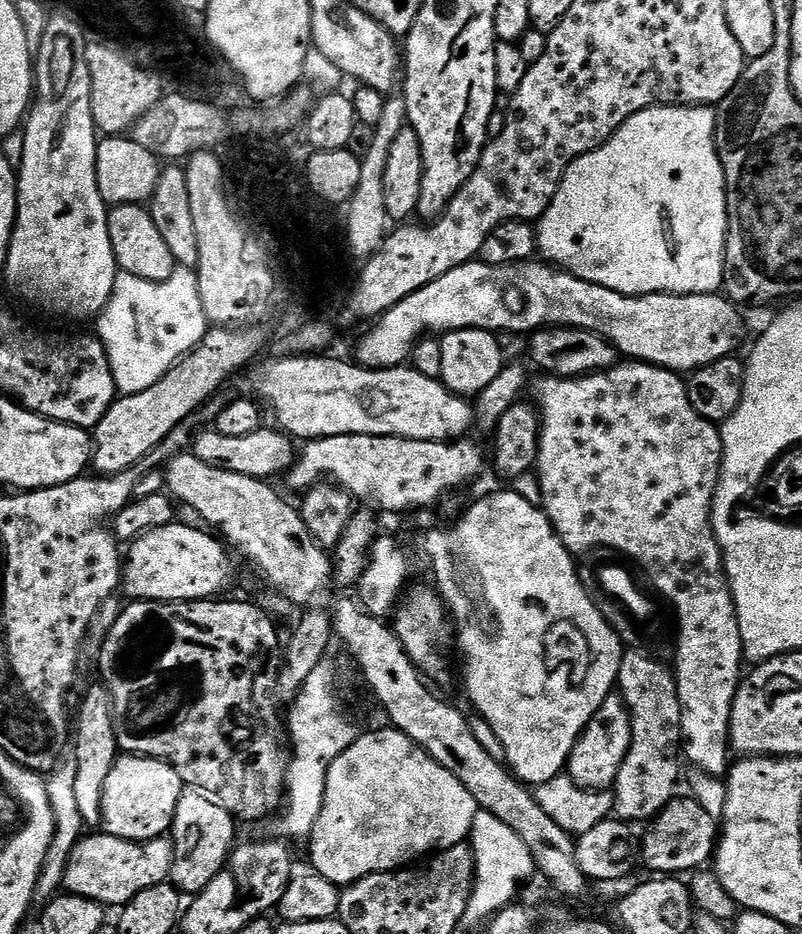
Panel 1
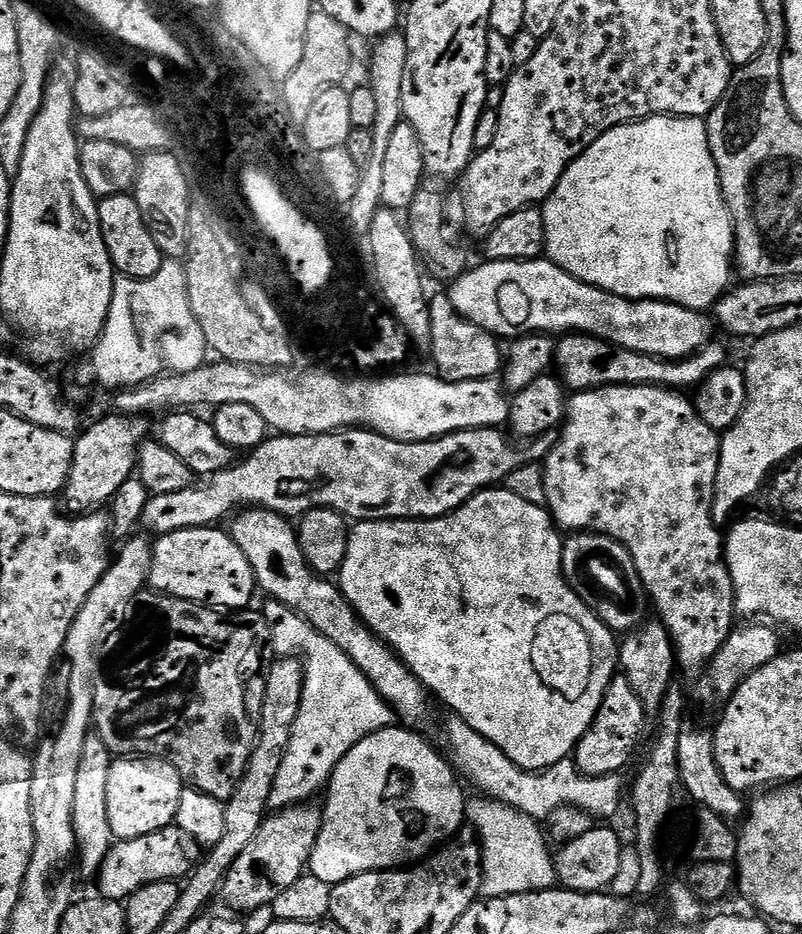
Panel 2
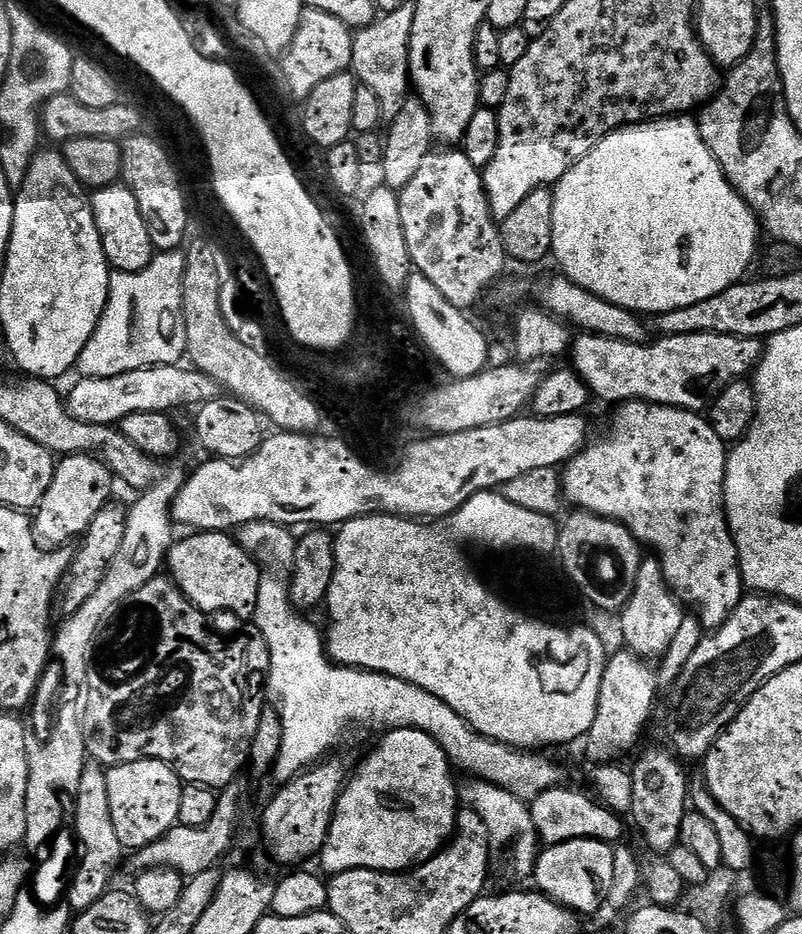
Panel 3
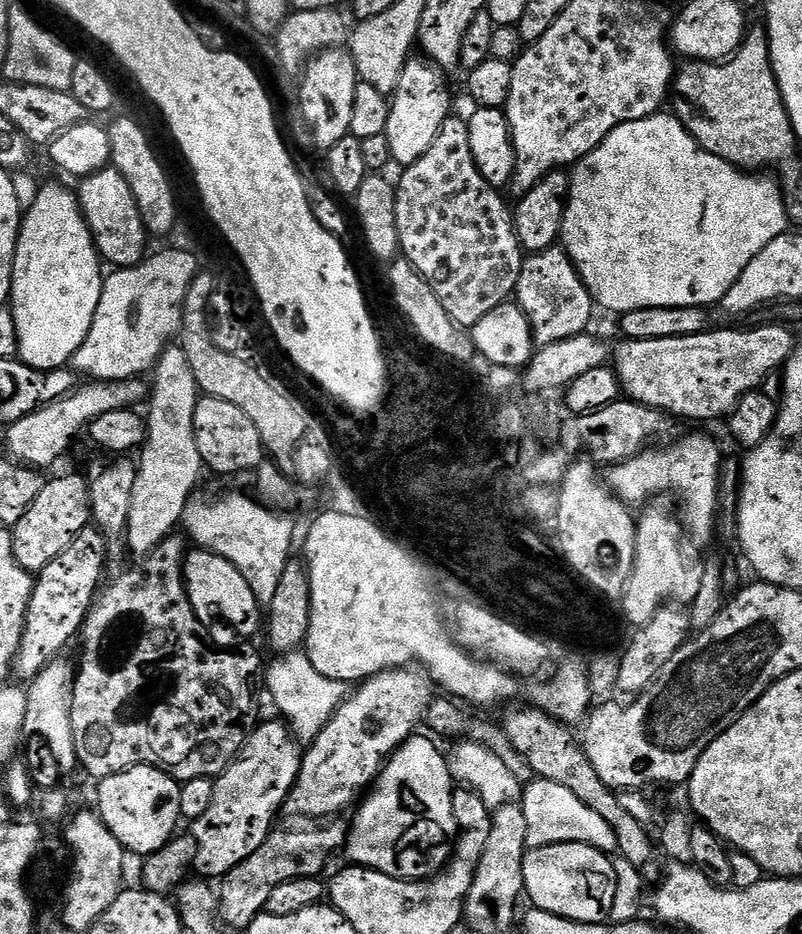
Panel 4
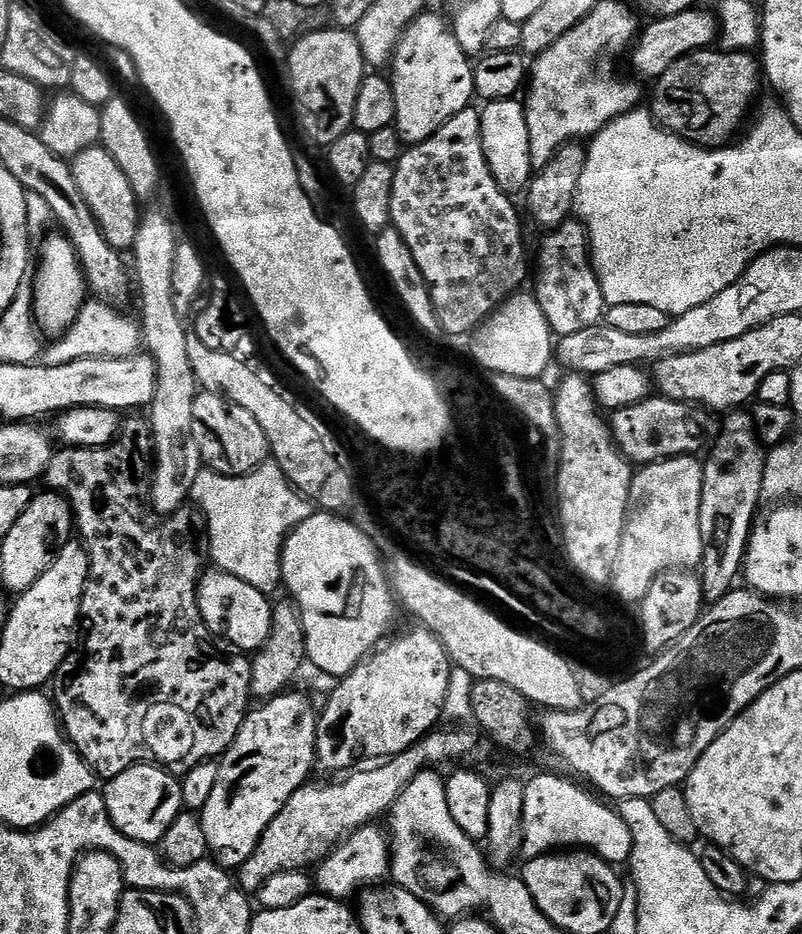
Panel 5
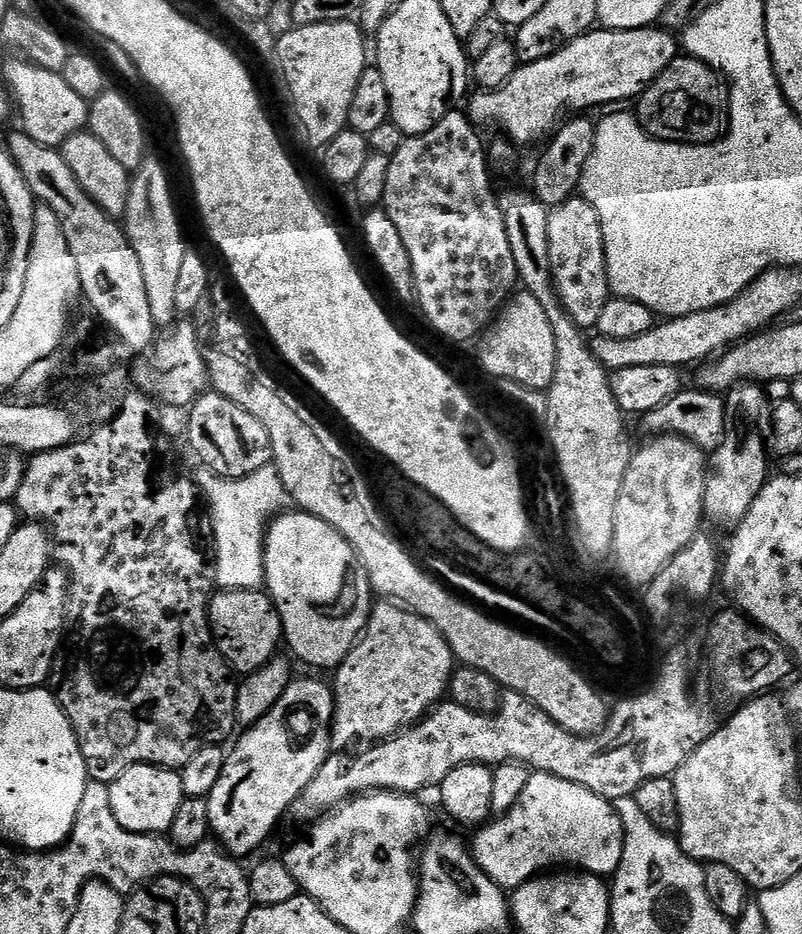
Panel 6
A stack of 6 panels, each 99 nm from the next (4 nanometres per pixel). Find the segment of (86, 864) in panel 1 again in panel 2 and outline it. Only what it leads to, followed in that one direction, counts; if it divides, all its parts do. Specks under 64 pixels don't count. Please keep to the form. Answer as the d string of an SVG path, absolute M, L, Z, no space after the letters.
M175 826L154 830L154 834L146 834L142 838L116 840L98 873L99 895L106 900L127 901L128 897L147 884L163 880L183 881L191 876L192 869L201 859L202 846L189 832Z

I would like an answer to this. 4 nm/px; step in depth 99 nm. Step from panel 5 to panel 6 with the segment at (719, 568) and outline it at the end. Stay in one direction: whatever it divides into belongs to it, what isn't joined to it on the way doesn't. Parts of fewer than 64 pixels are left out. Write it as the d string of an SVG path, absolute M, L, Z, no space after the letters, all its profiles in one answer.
M745 382L737 384L726 393L724 405L726 406L726 434L722 438L722 442L718 446L718 450L714 450L707 457L706 467L704 470L704 516L712 519L714 523L721 524L727 530L734 530L742 522L742 518L746 518L746 514L750 510L750 506L754 506L754 498L758 498L758 494L762 490L762 486L768 483L770 479L770 471L768 472L768 460L770 461L770 433L772 431L772 410L774 400L771 400L766 393L763 392L761 385L756 382Z

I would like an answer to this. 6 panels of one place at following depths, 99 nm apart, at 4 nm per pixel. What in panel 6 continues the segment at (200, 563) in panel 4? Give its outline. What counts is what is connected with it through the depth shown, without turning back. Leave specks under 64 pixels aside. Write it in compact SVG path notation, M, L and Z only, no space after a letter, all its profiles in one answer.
M243 586L217 591L208 602L208 621L212 624L212 639L216 642L216 649L224 656L224 661L228 663L233 673L257 672L277 655L279 648L276 647L281 647L284 627L267 591Z

